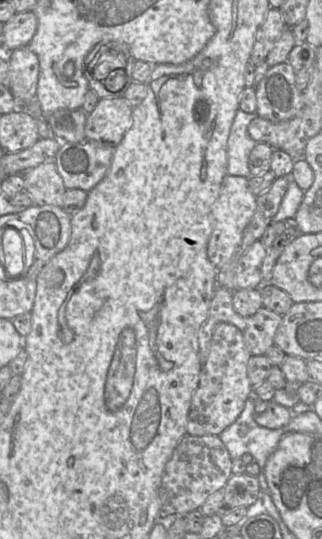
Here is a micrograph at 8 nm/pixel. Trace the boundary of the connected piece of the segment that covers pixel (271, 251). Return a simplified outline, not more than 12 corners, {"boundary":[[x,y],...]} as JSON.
{"boundary":[[295,218],[271,222],[260,238],[269,282],[284,248],[302,234]]}

